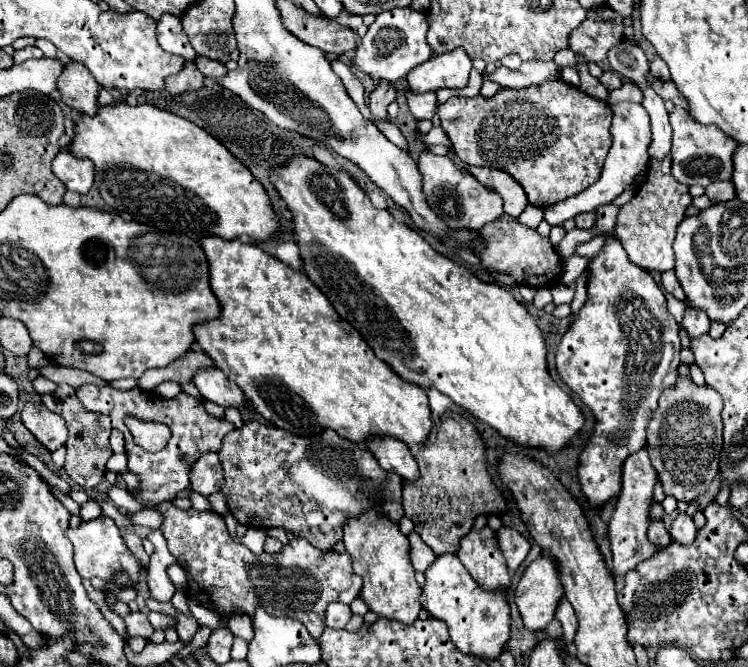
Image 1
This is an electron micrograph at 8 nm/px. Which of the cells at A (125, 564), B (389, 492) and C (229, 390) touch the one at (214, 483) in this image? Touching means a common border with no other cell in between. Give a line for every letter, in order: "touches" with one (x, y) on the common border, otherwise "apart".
A: apart
B: touches (222, 470)
C: apart

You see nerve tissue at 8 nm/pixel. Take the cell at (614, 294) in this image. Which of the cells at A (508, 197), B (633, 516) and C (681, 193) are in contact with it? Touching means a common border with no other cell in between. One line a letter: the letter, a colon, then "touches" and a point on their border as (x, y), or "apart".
A: apart
B: touches (622, 468)
C: touches (627, 254)

